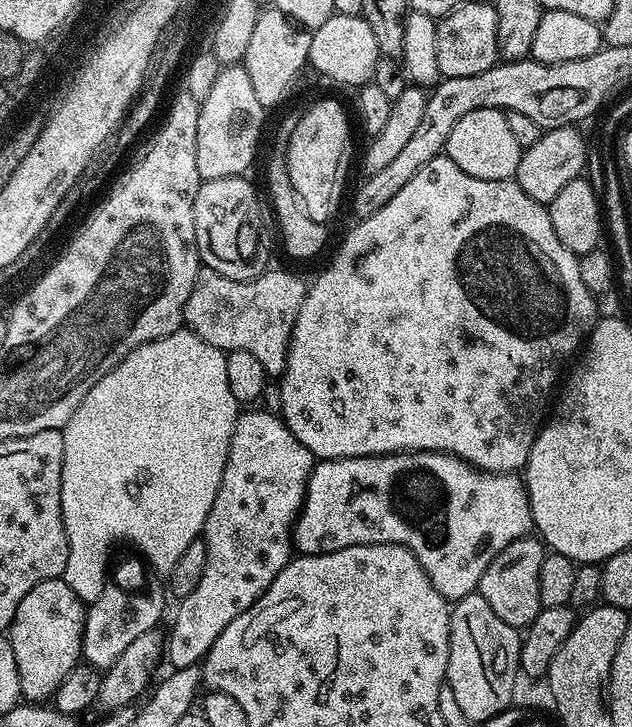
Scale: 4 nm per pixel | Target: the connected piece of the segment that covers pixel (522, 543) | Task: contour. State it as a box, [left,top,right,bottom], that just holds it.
[479,534,546,630]

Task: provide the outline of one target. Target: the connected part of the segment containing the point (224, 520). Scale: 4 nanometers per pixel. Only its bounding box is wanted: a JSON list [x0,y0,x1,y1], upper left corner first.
[166,410,314,669]

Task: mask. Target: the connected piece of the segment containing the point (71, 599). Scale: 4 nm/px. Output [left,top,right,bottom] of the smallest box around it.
[10,578,85,702]

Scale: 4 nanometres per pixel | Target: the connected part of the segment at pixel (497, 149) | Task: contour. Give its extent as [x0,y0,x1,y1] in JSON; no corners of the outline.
[444,108,522,180]

